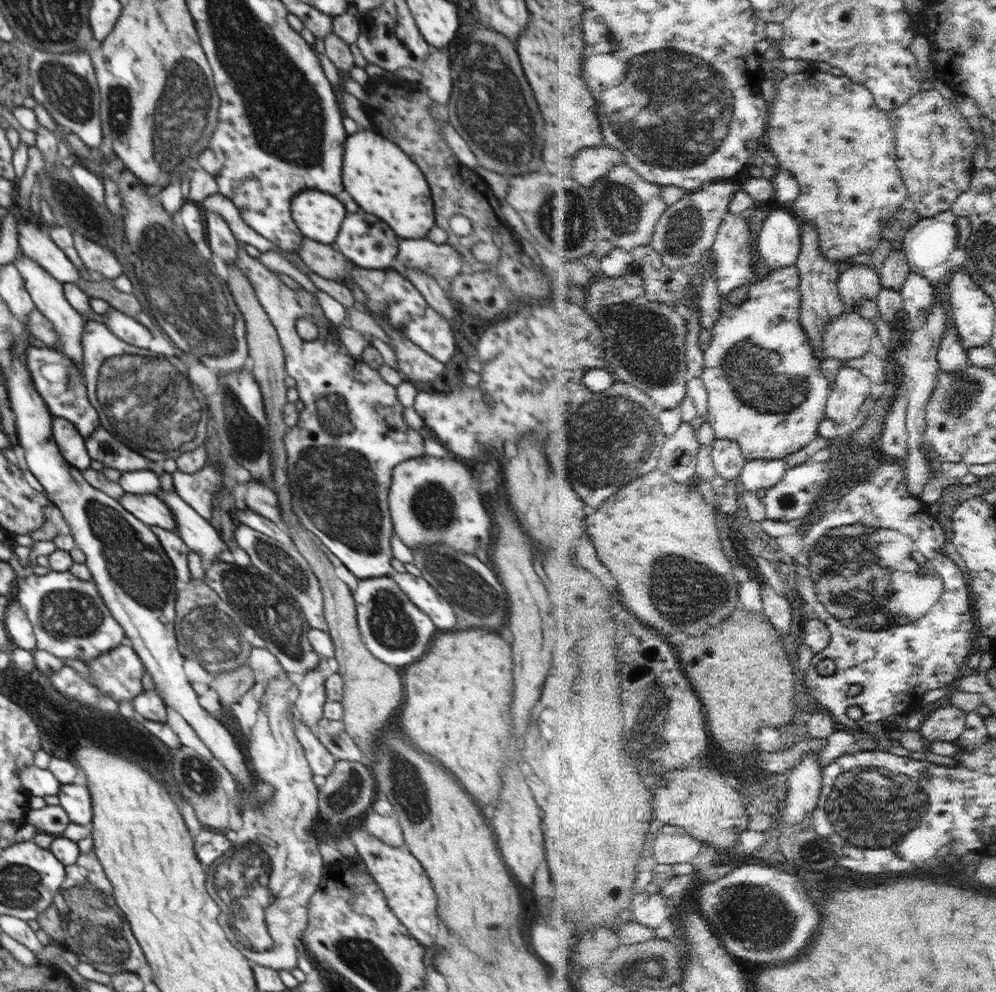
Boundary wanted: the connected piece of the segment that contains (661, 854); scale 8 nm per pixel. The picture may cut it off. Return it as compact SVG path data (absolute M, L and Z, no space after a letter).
M665 825L656 834L652 854L661 864L690 863L704 846L704 842L694 838L684 826Z

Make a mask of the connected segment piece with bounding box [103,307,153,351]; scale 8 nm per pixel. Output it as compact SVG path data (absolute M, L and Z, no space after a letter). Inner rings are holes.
M114 307L103 314L103 317L104 324L114 332L116 337L127 344L137 346L142 351L148 351L153 334L146 326Z

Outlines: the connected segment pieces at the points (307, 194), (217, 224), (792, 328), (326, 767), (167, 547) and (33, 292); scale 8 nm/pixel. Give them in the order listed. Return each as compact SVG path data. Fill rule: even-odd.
M309 189L290 201L291 215L304 237L333 244L346 216L344 204L324 192Z
M203 210L205 225L208 229L208 252L214 252L220 256L226 265L236 262L239 252L237 238L230 230L228 223L220 214Z
M730 210L713 246L719 266L722 318L714 327L712 348L705 352L707 363L702 380L709 392L707 419L715 430L716 438L731 438L740 442L749 461L786 459L820 436L820 422L826 419L830 393L833 391L832 380L825 373L824 359L817 357L817 350L801 321L801 268L798 265L770 268L767 277L753 276L752 246L748 243L752 228L748 221ZM750 282L749 297L740 305L730 302L732 292Z
M291 714L291 720L295 726L294 732L298 737L298 742L305 750L305 757L310 765L313 774L328 777L335 767L336 758L322 744L310 727L300 721L298 715Z
M155 527L152 528L152 533L158 537L158 541L173 563L172 566L176 570L177 581L188 583L190 581L190 570L188 570L190 549L188 549L188 546L182 542L176 533L166 529Z
M24 253L17 254L17 257L11 262L23 278L28 294L38 309L53 324L56 334L58 334L58 345L56 349L64 353L81 372L83 376L83 348L82 334L85 325L83 316L68 302L63 291L63 283L53 278L45 271L34 259L27 257Z

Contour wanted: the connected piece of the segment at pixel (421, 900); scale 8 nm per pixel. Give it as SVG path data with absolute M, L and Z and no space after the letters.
M359 825L348 836L355 844L357 854L365 862L369 874L384 893L387 905L408 932L424 946L436 944L437 896L421 862L405 846L390 846L364 831Z

